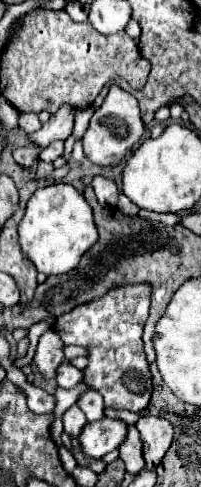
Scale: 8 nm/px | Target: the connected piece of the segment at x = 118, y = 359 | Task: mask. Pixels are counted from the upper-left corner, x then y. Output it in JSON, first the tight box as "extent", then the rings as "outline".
{"extent":[54,285,152,413],"outline":[[[120,285],[104,293],[92,303],[82,303],[70,313],[56,319],[54,329],[66,345],[88,349],[88,367],[84,369],[84,383],[102,393],[106,407],[140,413],[152,393],[152,377],[146,355],[142,351],[142,327],[148,319],[152,285]]]}

